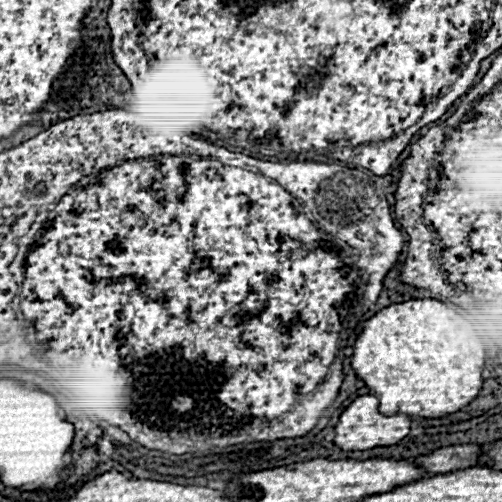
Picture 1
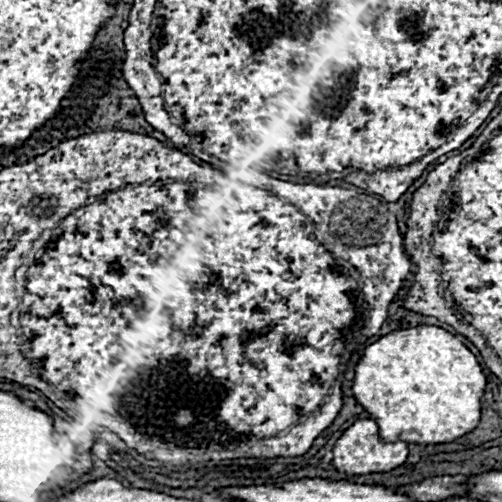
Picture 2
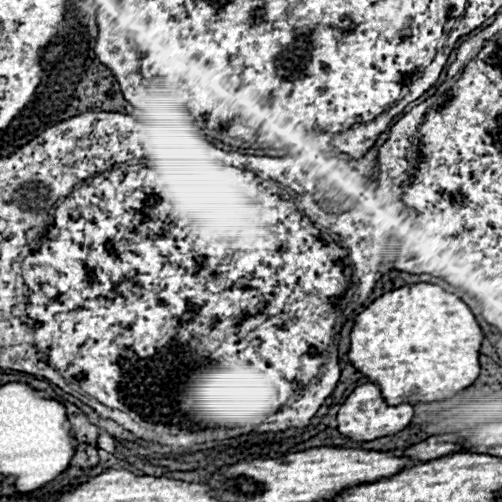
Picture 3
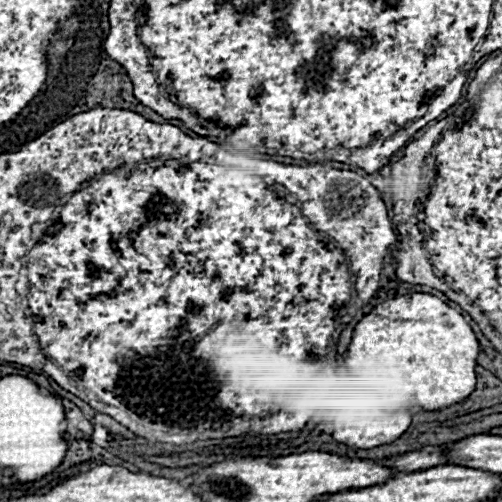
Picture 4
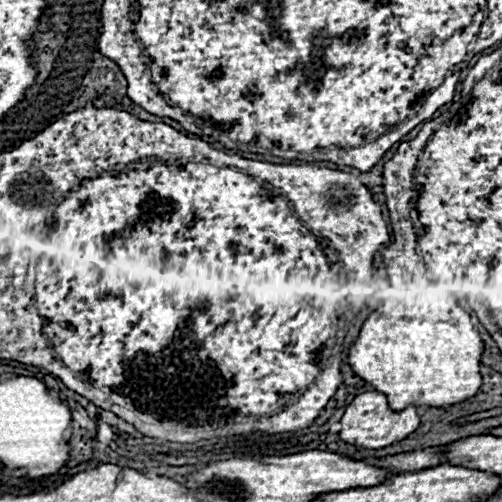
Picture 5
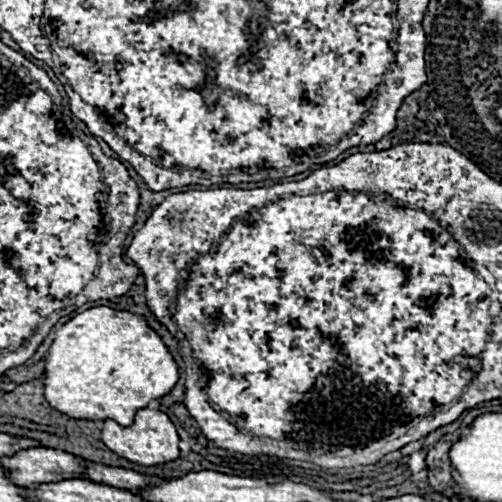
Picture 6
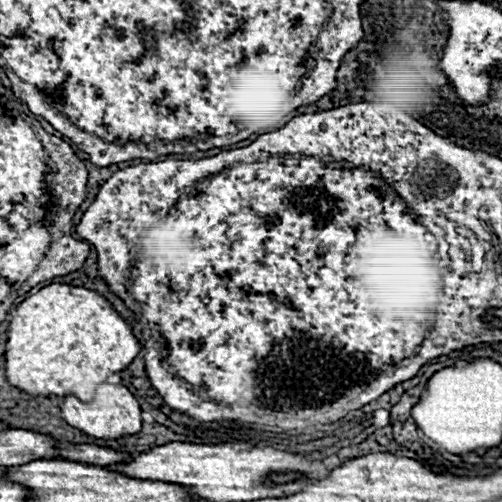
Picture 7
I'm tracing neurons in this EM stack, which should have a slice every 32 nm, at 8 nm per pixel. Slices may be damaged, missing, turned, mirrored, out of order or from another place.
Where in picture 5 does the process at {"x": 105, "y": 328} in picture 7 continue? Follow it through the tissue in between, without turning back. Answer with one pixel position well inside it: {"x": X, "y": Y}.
{"x": 424, "y": 351}

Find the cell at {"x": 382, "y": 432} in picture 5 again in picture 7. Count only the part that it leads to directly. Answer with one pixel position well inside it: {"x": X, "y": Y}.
{"x": 114, "y": 413}

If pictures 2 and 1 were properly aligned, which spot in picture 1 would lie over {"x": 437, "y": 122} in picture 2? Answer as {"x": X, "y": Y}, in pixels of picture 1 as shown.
{"x": 418, "y": 93}

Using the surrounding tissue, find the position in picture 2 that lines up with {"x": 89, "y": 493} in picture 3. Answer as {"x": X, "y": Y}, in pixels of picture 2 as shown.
{"x": 76, "y": 496}

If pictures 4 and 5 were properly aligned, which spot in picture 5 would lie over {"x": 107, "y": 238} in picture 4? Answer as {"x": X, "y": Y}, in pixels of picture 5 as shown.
{"x": 100, "y": 239}

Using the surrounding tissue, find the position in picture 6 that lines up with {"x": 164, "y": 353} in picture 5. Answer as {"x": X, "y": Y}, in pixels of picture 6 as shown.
{"x": 359, "y": 382}

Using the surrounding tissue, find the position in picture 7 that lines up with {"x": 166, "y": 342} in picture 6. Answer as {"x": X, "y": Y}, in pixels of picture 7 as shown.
{"x": 122, "y": 316}

